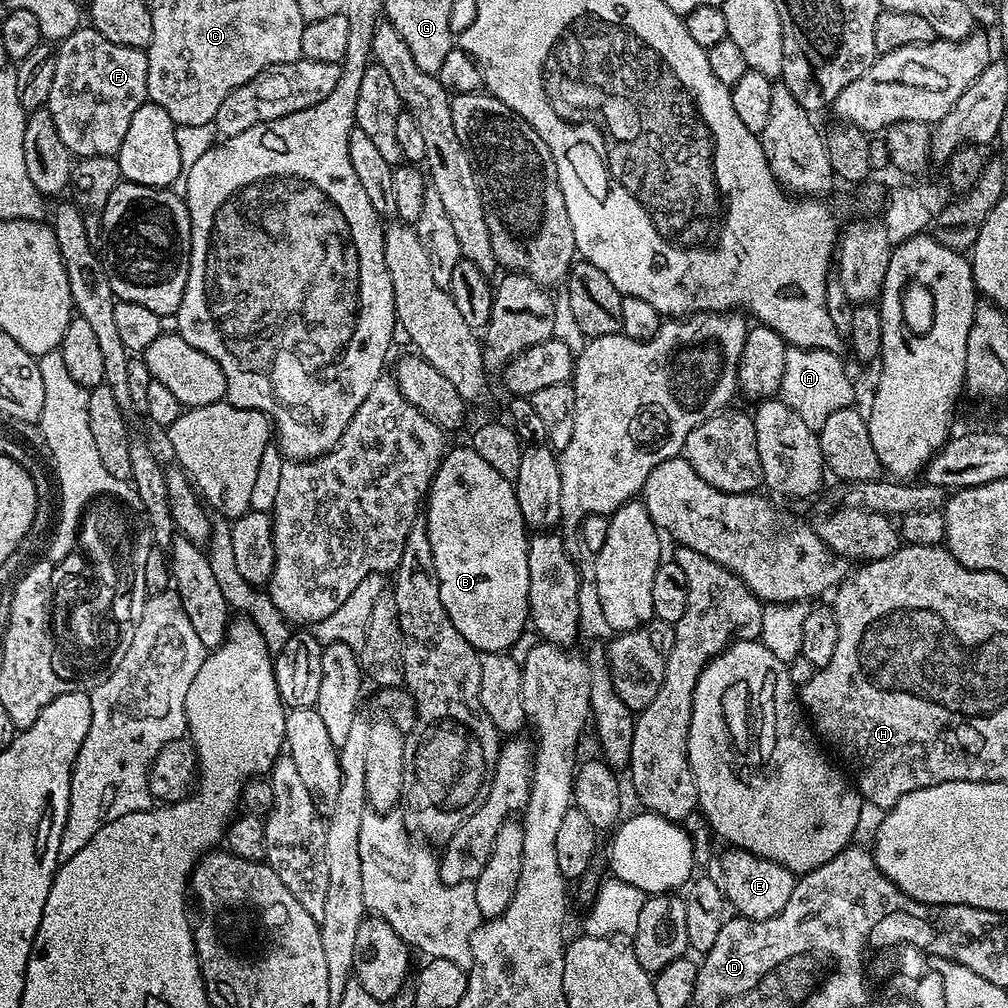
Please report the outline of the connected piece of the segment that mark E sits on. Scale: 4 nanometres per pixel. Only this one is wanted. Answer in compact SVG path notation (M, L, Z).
M729 847L729 852L720 860L720 876L718 883L724 890L725 901L733 913L745 920L769 920L782 910L786 910L786 902L790 902L790 894L794 894L797 877L774 860L767 860L744 848Z

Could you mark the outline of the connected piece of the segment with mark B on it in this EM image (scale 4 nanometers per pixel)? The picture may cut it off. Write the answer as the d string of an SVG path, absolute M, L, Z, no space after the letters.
M471 446L464 448L449 447L444 453L444 458L440 462L440 468L436 472L436 477L432 480L432 487L429 488L426 497L426 523L428 526L428 537L430 538L430 550L434 550L434 570L438 574L440 583L440 597L442 606L446 606L446 614L450 614L450 622L470 642L472 647L480 652L502 652L511 649L512 643L520 636L524 624L529 623L530 613L528 610L528 537L526 525L522 518L522 510L518 510L518 498L513 481L502 478L498 470L489 466Z

